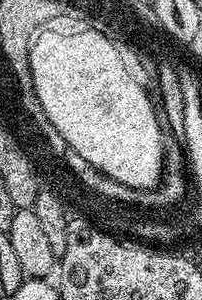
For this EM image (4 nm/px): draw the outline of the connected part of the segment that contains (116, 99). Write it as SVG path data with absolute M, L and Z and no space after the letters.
M39 33L31 42L31 67L37 99L49 123L57 127L57 135L61 135L69 149L97 171L109 175L109 179L129 188L151 191L158 186L164 166L165 142L159 130L159 117L151 106L152 94L135 89L135 81L123 73L123 64L115 49L111 49L103 37L95 37L95 33L83 33L83 37L52 37L50 33Z

